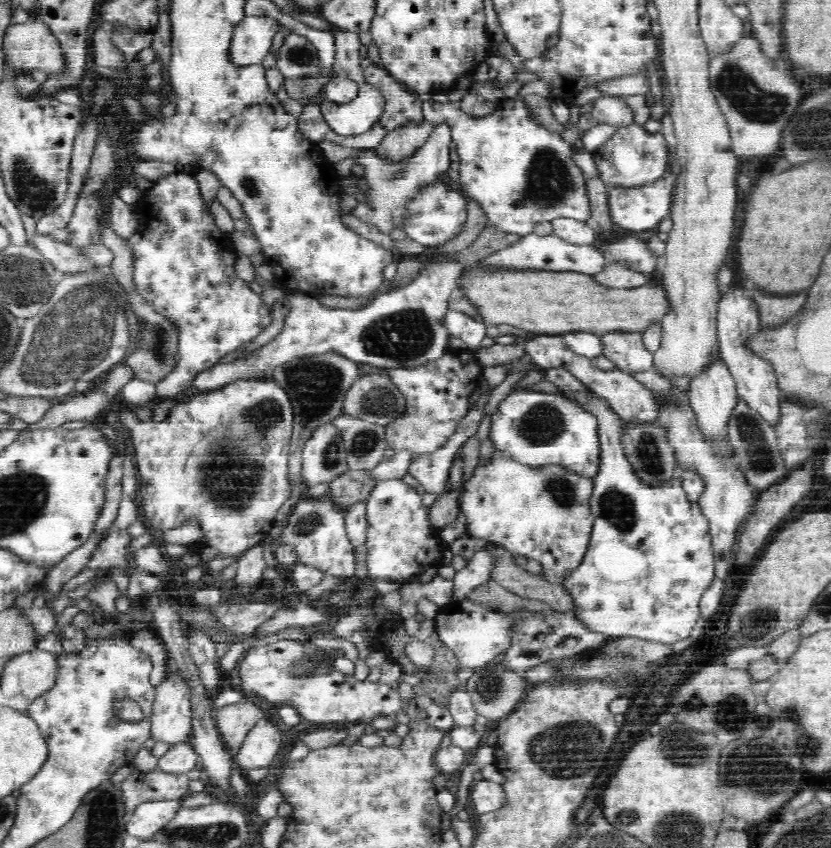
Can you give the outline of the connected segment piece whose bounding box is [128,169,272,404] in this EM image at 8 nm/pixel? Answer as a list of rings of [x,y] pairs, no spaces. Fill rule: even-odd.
[[[182,169],[154,182],[142,202],[135,204],[139,214],[138,230],[130,236],[134,247],[134,273],[142,295],[156,307],[158,312],[174,319],[180,328],[176,368],[157,386],[162,403],[180,404],[195,393],[196,376],[218,363],[218,359],[236,352],[272,321],[271,311],[266,308],[260,295],[254,293],[246,282],[236,275],[234,259],[236,252],[228,246],[227,239],[220,235],[212,217],[205,214],[198,197],[198,182],[193,172]]]

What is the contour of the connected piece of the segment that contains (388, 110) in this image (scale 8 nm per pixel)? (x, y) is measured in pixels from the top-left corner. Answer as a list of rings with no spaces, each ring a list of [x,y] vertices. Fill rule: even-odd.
[[[368,66],[364,70],[364,76],[366,81],[376,85],[386,97],[382,114],[379,114],[377,120],[386,132],[402,126],[420,126],[427,122],[423,113],[423,102],[418,99],[417,94],[394,80],[382,66]]]

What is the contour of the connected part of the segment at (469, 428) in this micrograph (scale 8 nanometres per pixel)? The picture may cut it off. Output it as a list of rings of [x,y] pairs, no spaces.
[[[488,395],[462,418],[454,434],[450,434],[440,448],[415,457],[409,473],[422,484],[426,492],[440,495],[449,489],[449,481],[453,478],[450,473],[453,466],[457,466],[457,452],[468,438],[476,435],[482,416],[482,404],[486,398]]]

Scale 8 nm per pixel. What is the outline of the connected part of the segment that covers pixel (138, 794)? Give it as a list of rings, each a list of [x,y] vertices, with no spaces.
[[[154,766],[154,768],[148,768],[148,770],[138,770],[138,768],[132,768],[127,778],[124,778],[121,782],[122,791],[124,791],[124,803],[126,803],[126,809],[130,812],[134,812],[137,804],[144,801],[151,800],[180,800],[186,794],[189,794],[187,773],[174,773],[164,772],[160,767]]]

